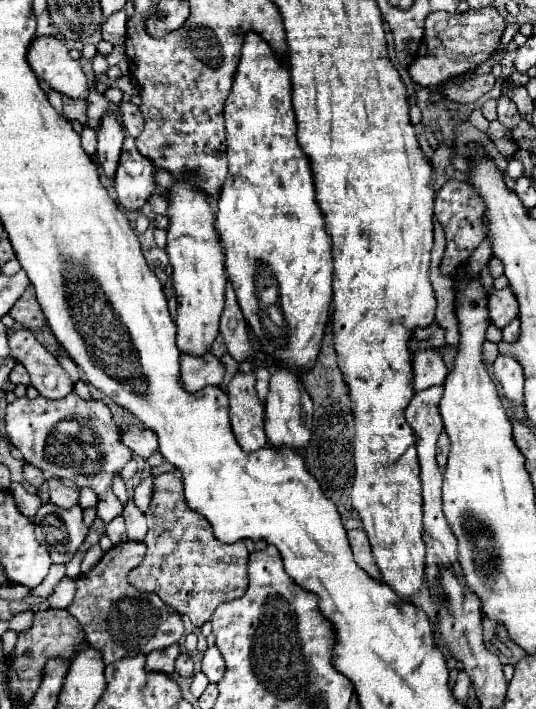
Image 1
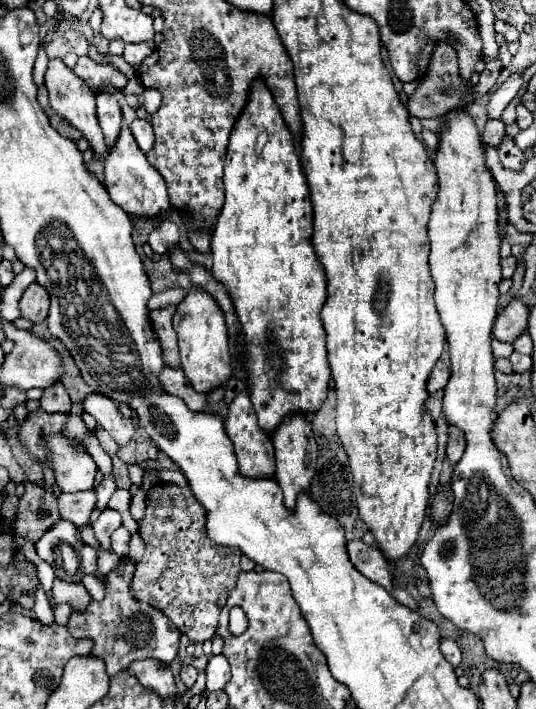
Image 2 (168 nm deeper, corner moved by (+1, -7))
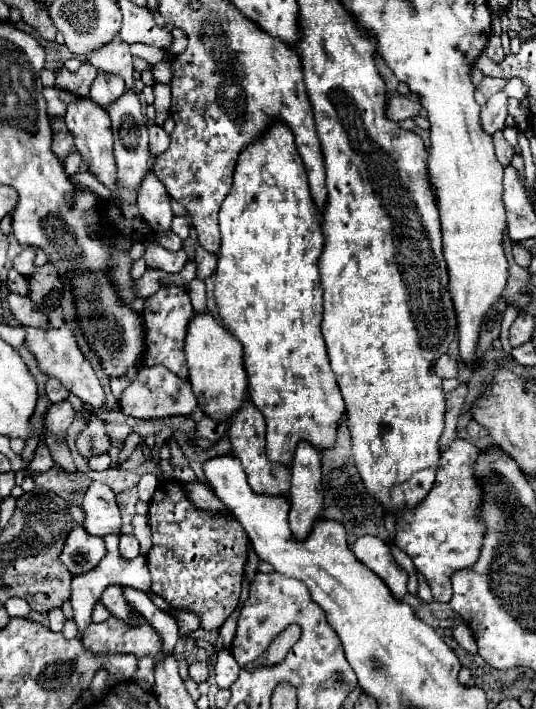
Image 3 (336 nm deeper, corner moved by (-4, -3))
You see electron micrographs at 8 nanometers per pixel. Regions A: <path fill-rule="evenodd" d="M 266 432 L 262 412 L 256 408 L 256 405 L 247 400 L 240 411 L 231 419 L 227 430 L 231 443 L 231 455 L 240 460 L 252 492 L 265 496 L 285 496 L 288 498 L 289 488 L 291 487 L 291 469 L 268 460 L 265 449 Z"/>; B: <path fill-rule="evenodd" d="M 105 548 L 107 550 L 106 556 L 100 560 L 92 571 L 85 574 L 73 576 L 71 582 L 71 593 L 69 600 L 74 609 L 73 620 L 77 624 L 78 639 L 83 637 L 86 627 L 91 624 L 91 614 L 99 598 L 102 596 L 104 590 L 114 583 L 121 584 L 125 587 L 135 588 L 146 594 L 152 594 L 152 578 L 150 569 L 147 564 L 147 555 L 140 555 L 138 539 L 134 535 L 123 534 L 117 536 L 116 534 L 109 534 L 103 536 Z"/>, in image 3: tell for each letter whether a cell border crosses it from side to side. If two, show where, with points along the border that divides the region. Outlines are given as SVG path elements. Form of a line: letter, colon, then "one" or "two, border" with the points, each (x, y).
A: one
B: two, border (119, 537), (118, 551), (125, 559), (132, 559), (139, 555)

